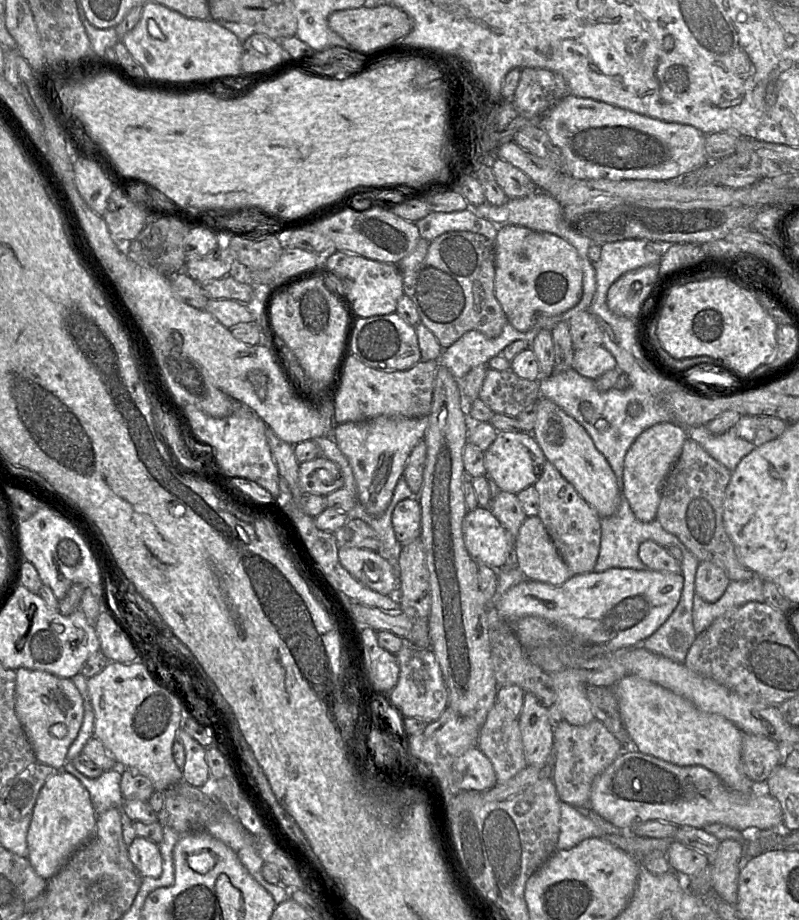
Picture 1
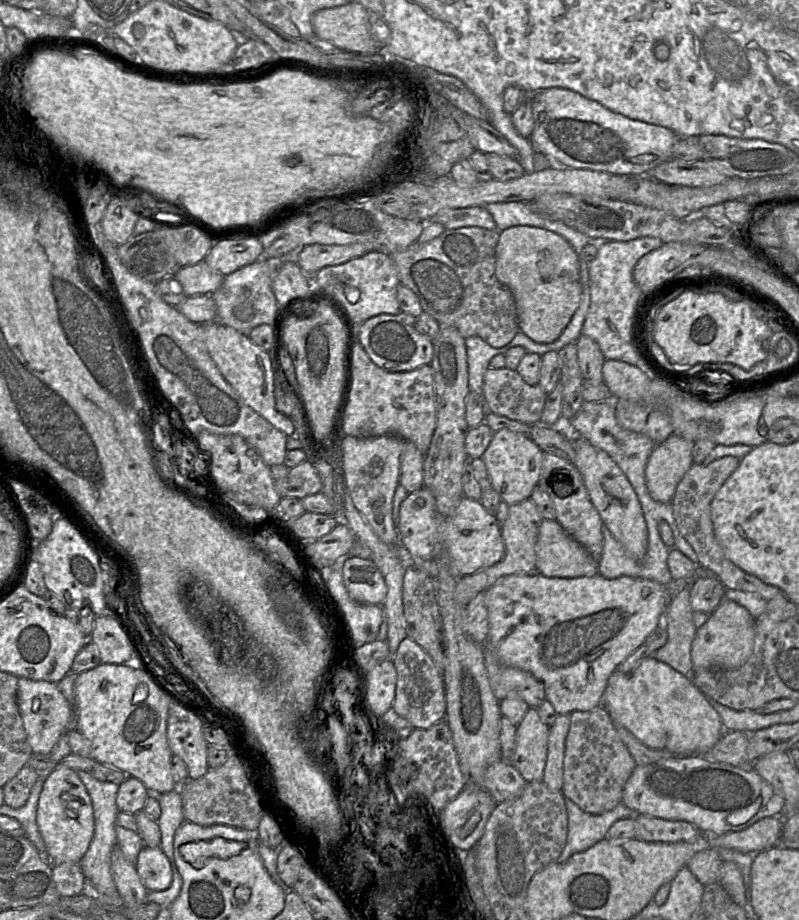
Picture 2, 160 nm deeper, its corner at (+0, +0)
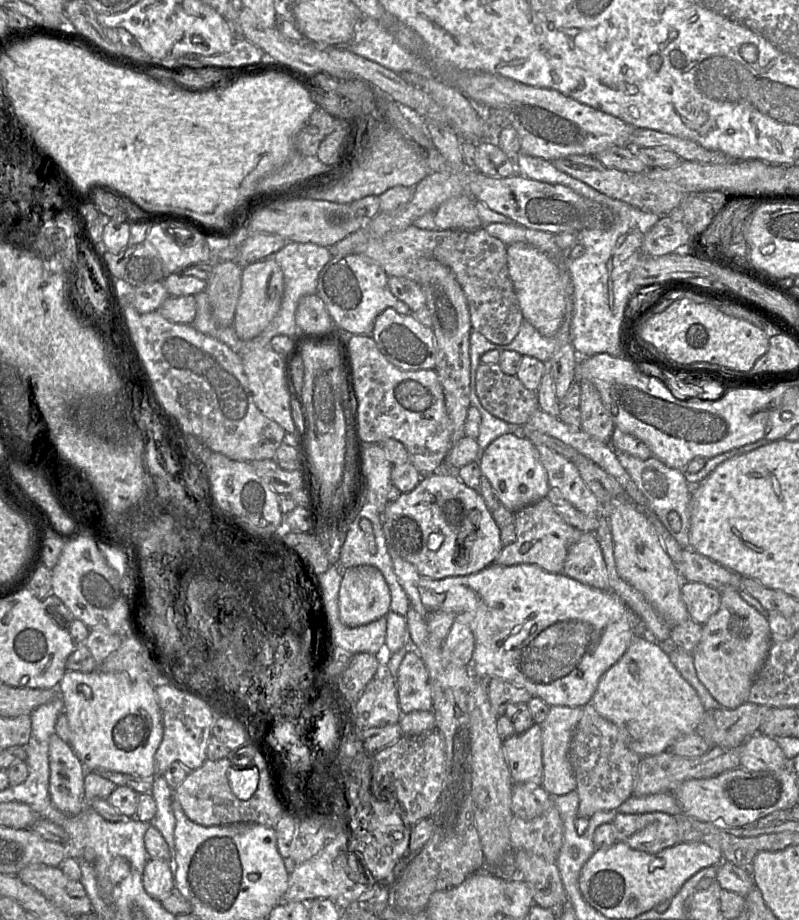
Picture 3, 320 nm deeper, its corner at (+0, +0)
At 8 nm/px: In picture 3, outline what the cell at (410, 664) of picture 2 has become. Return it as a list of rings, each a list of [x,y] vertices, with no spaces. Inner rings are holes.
[[[411,648],[401,661],[396,682],[402,713],[433,709],[428,670],[414,648]]]

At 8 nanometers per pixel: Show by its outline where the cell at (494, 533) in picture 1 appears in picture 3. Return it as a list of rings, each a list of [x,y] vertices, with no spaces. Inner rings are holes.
[[[456,471],[423,476],[413,490],[388,502],[381,522],[390,556],[400,556],[432,579],[479,572],[495,563],[503,548],[500,529],[482,495],[465,485]]]

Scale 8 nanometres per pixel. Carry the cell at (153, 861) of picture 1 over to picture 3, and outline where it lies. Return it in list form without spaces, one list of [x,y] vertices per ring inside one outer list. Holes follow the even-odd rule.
[[[149,858],[143,873],[145,891],[161,901],[175,888],[174,875],[168,861]]]

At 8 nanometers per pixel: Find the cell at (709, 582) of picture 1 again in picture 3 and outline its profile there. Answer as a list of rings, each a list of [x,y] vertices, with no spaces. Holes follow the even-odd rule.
[[[683,582],[681,595],[689,617],[703,625],[720,607],[719,590],[704,583]]]

